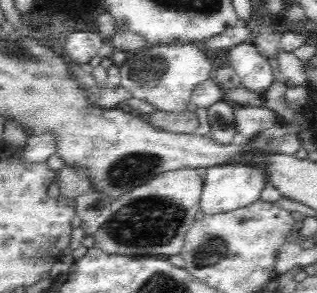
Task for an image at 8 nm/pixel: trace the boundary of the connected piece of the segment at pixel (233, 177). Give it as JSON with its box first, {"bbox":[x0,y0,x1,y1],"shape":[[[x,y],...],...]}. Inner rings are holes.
{"bbox":[199,163,267,216],"shape":[[[232,163],[206,169],[203,173],[203,186],[199,199],[200,213],[205,216],[228,213],[242,209],[261,199],[261,192],[267,181],[259,165]]]}

